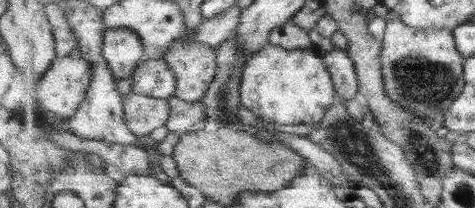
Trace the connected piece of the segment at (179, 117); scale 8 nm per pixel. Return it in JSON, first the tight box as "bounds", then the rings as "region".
{"bounds":[166,95,207,134],"region":[[[176,95],[168,98],[171,114],[166,128],[170,132],[183,134],[190,131],[202,131],[207,124],[206,112],[202,101],[187,102]]]}

